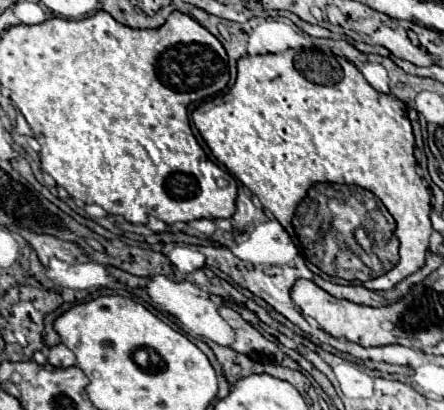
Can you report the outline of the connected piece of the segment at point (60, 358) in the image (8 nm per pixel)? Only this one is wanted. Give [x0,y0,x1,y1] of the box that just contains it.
[47,343,75,367]

